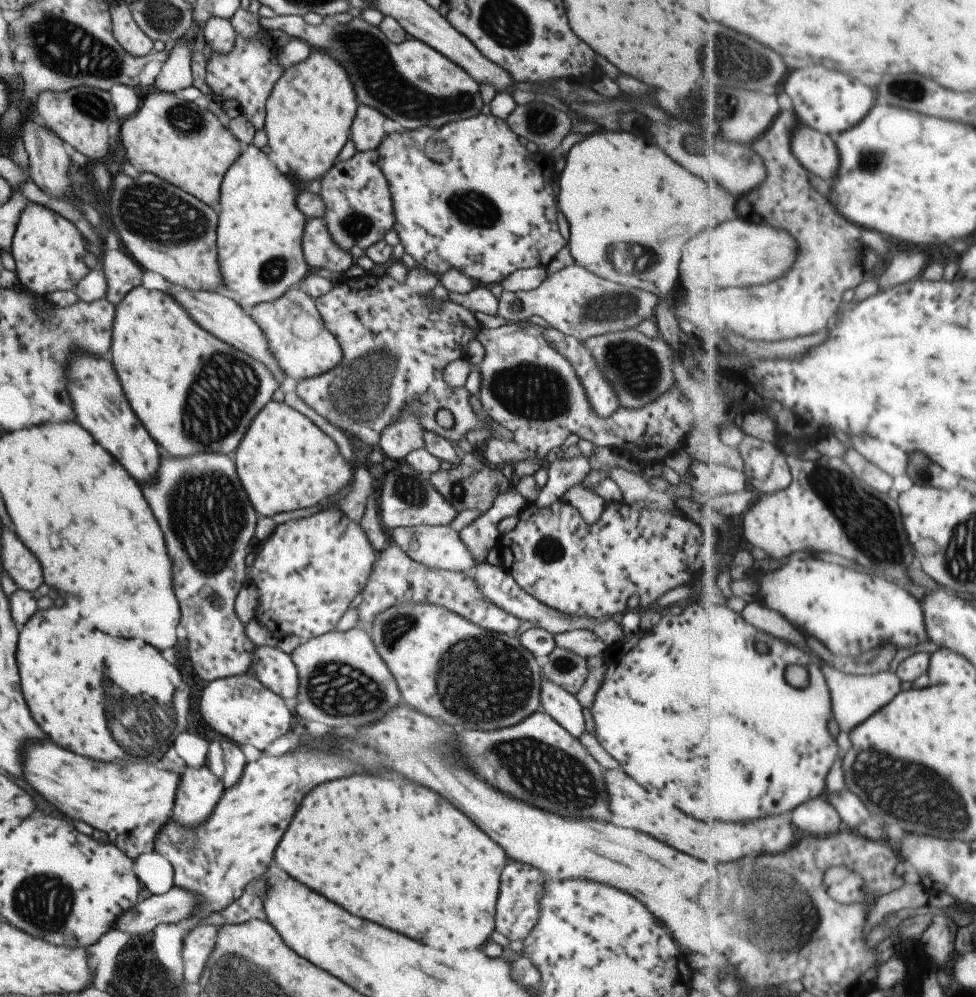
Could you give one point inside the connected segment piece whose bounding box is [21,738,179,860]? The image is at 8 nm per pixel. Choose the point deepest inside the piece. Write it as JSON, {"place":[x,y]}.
{"place":[129,802]}

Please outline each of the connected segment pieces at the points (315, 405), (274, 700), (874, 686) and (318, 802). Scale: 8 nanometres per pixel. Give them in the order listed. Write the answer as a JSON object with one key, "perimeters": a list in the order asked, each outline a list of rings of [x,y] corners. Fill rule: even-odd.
{"perimeters":[[[[417,264],[411,268],[407,268],[407,270],[406,279],[401,283],[393,280],[393,278],[389,277],[387,274],[381,277],[363,273],[346,275],[325,294],[314,299],[315,308],[320,314],[323,324],[325,324],[325,326],[329,329],[329,332],[333,333],[333,336],[339,343],[342,352],[341,360],[327,372],[299,380],[294,391],[295,394],[297,394],[303,402],[305,402],[305,404],[309,405],[317,414],[319,414],[319,416],[322,416],[325,420],[327,420],[327,422],[330,422],[333,426],[339,428],[349,437],[350,440],[357,438],[357,440],[361,440],[361,442],[369,444],[372,448],[376,448],[380,432],[383,431],[390,423],[396,421],[398,419],[398,413],[401,413],[402,409],[406,408],[406,401],[408,401],[408,405],[413,408],[413,412],[418,415],[418,423],[422,429],[434,432],[437,436],[443,437],[452,444],[457,442],[457,440],[464,440],[465,434],[467,434],[469,430],[473,430],[475,428],[484,428],[489,430],[490,428],[490,424],[485,420],[482,420],[481,417],[473,411],[471,404],[469,404],[469,394],[467,391],[465,391],[463,387],[454,389],[449,388],[442,379],[442,370],[445,366],[454,360],[463,359],[467,344],[469,344],[469,342],[475,339],[479,334],[479,331],[482,328],[481,325],[479,325],[479,321],[477,321],[475,315],[473,315],[473,313],[469,309],[466,309],[463,305],[451,301],[446,301],[441,304],[440,301],[437,302],[437,300],[433,300],[431,298],[430,290],[439,282],[439,276],[430,273],[428,270],[421,268]],[[440,408],[449,410],[454,418],[454,424],[449,429],[438,426],[435,421],[435,412],[437,412]]],[[[249,672],[209,681],[201,690],[201,696],[199,696],[199,714],[201,714],[201,718],[205,720],[207,726],[218,732],[221,738],[227,738],[239,744],[249,743],[259,750],[263,750],[277,736],[281,736],[281,734],[291,730],[291,722],[289,720],[291,720],[292,710],[291,704],[286,703],[280,696],[265,688]]],[[[829,668],[829,688],[832,692],[832,712],[839,728],[850,733],[856,726],[865,722],[872,714],[886,707],[903,690],[907,684],[903,683],[894,671],[883,671],[873,675],[854,675]]],[[[351,774],[345,778],[323,782],[317,788],[313,788],[313,792],[309,792],[301,800],[291,824],[287,826],[283,838],[279,840],[277,848],[273,851],[272,860],[280,869],[283,869],[283,872],[286,872],[287,876],[301,882],[303,886],[307,886],[315,892],[321,892],[327,900],[335,902],[337,906],[341,906],[343,910],[347,910],[353,916],[359,916],[363,920],[371,920],[383,928],[395,930],[395,932],[409,936],[413,940],[421,940],[421,942],[441,940],[443,944],[451,944],[451,946],[455,944],[457,948],[473,948],[473,946],[479,946],[485,940],[489,940],[490,934],[495,929],[493,928],[493,920],[500,874],[508,861],[505,860],[505,853],[501,852],[501,848],[497,848],[497,844],[493,844],[479,828],[475,828],[465,816],[461,816],[459,810],[455,810],[447,800],[443,800],[435,792],[415,790],[415,784],[411,784],[409,780],[397,778],[397,776],[393,776],[391,780],[389,778],[377,780],[375,776],[367,776],[367,774],[363,774],[363,776]]]]}

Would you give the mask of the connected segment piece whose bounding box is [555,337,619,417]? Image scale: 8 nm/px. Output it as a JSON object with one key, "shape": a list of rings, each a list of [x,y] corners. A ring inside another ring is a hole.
{"shape":[[[573,337],[555,343],[555,348],[572,364],[588,396],[590,407],[600,416],[610,415],[619,404],[613,385],[599,370],[593,355]]]}

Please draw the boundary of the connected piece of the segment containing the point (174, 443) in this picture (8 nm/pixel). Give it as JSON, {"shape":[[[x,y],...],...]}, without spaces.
{"shape":[[[139,285],[132,288],[119,303],[114,305],[114,317],[111,333],[111,345],[109,350],[109,360],[113,363],[121,384],[123,384],[123,390],[125,390],[125,396],[129,400],[129,406],[131,410],[135,412],[135,416],[145,424],[149,436],[153,436],[153,440],[169,454],[169,456],[187,456],[187,454],[193,454],[201,448],[205,448],[203,451],[217,451],[217,452],[231,452],[235,450],[235,446],[239,444],[241,438],[247,430],[247,426],[253,420],[253,417],[261,410],[266,402],[270,401],[271,394],[277,388],[276,380],[272,378],[270,372],[261,364],[261,362],[252,359],[249,355],[246,355],[240,350],[235,350],[227,344],[223,344],[221,340],[217,340],[213,334],[205,332],[203,328],[199,328],[189,316],[187,311],[169,294],[164,293],[157,289],[145,289]]]}

